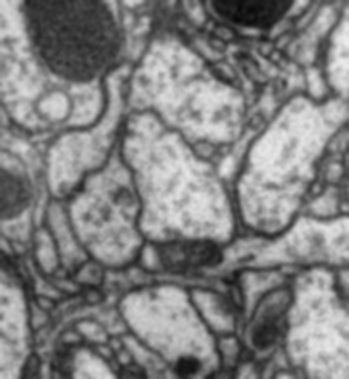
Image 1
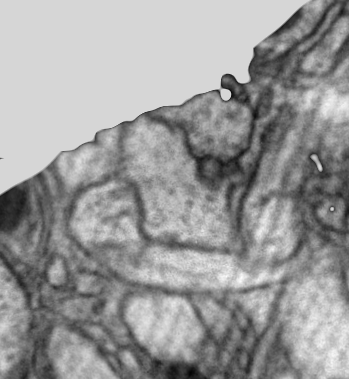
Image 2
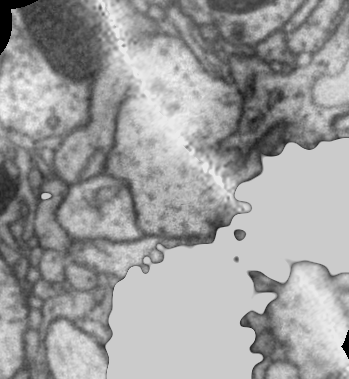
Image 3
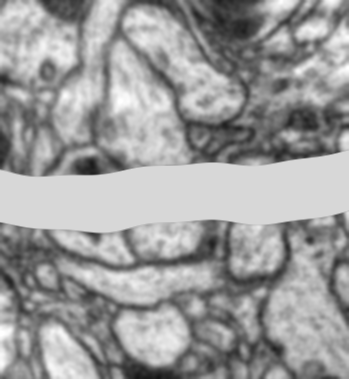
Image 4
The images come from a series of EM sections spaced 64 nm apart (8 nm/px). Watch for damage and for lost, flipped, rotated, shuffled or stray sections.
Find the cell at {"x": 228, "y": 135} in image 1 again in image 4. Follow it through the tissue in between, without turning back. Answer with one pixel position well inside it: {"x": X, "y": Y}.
{"x": 207, "y": 96}

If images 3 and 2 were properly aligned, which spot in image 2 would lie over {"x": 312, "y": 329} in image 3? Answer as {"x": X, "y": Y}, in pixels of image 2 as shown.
{"x": 312, "y": 336}

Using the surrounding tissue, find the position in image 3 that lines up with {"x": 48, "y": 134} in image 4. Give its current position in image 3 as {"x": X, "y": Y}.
{"x": 53, "y": 172}

